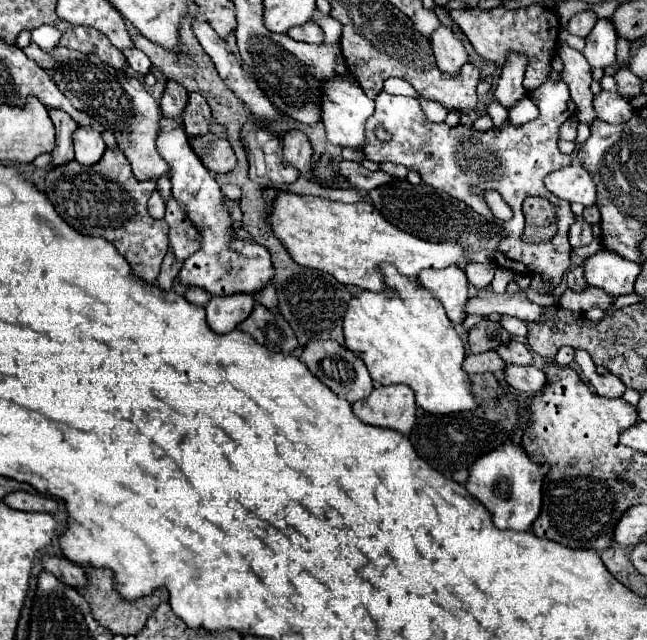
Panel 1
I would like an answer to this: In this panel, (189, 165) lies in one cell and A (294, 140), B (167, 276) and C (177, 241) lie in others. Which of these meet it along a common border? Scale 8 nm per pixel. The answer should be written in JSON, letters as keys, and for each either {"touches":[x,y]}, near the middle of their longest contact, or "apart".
{"A":"apart","B":{"touches":[180,269]},"C":{"touches":[192,224]}}

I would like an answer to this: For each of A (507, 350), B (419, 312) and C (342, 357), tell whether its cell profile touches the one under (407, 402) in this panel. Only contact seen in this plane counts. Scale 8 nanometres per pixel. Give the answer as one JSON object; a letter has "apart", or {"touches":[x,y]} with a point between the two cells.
{"A":"apart","B":{"touches":[408,386]},"C":{"touches":[364,397]}}

